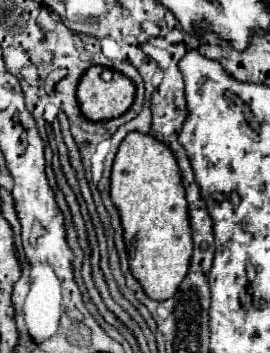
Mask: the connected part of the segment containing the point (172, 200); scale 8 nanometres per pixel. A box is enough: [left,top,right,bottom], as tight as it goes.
[110,133,192,301]

